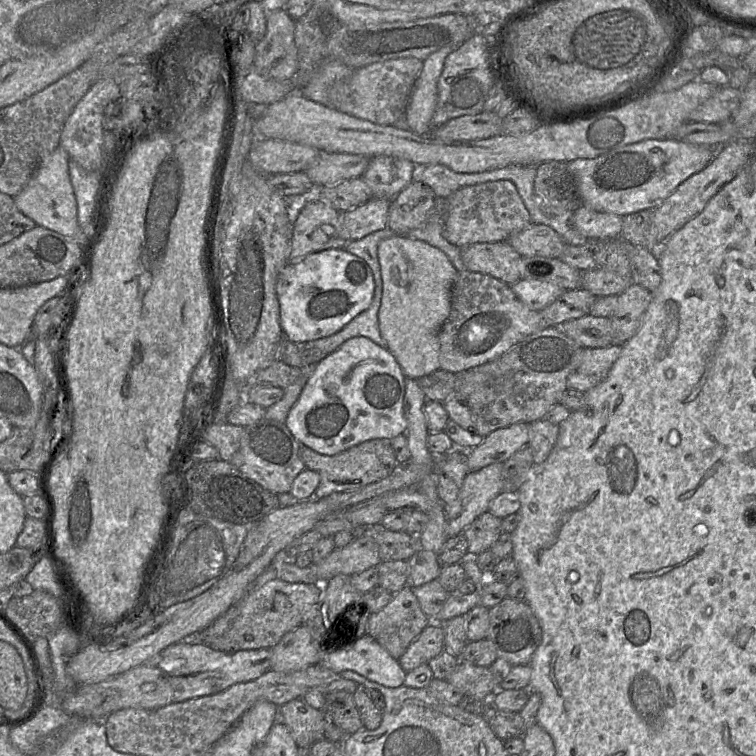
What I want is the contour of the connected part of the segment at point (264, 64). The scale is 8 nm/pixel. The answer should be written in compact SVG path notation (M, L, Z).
M286 9L269 12L266 32L256 45L253 60L260 74L278 81L294 79L298 70L294 34L295 21Z

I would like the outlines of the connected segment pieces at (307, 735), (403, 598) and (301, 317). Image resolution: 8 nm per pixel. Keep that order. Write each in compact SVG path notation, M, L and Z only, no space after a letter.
M298 698L279 707L277 722L282 722L289 728L299 748L310 749L316 742L316 732L324 726L325 713Z
M405 586L385 607L370 615L367 634L398 660L430 623L412 589Z
M345 247L311 253L296 263L288 263L280 272L276 284L282 331L296 344L333 335L370 306L374 289L374 277L369 265L364 259L346 251Z

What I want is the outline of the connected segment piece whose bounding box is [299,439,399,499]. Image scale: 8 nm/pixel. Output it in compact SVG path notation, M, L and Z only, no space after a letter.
M371 439L357 444L336 455L323 455L301 445L299 457L306 468L320 475L320 483L313 498L325 498L332 493L352 491L385 479L399 463L388 439Z

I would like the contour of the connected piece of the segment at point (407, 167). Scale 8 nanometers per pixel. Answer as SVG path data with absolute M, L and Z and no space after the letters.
M378 155L370 157L369 164L362 177L370 186L373 197L393 200L413 181L415 165L407 159L394 156Z

